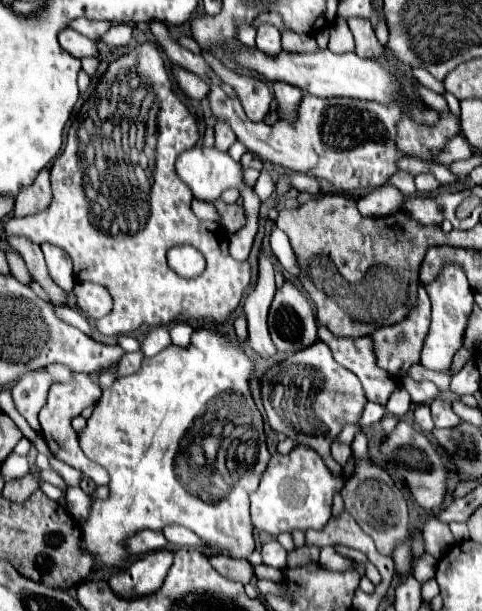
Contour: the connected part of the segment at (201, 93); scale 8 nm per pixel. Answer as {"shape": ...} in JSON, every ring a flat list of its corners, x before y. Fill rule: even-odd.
{"shape":[[174,66,174,76,176,76,176,80,178,80,180,88,182,88,190,98,202,100,202,98,206,98,206,96,208,96,210,86,208,86,208,84,206,84,206,80,202,80,200,76,190,74,188,70,184,70,184,68,176,68,176,66]]}

